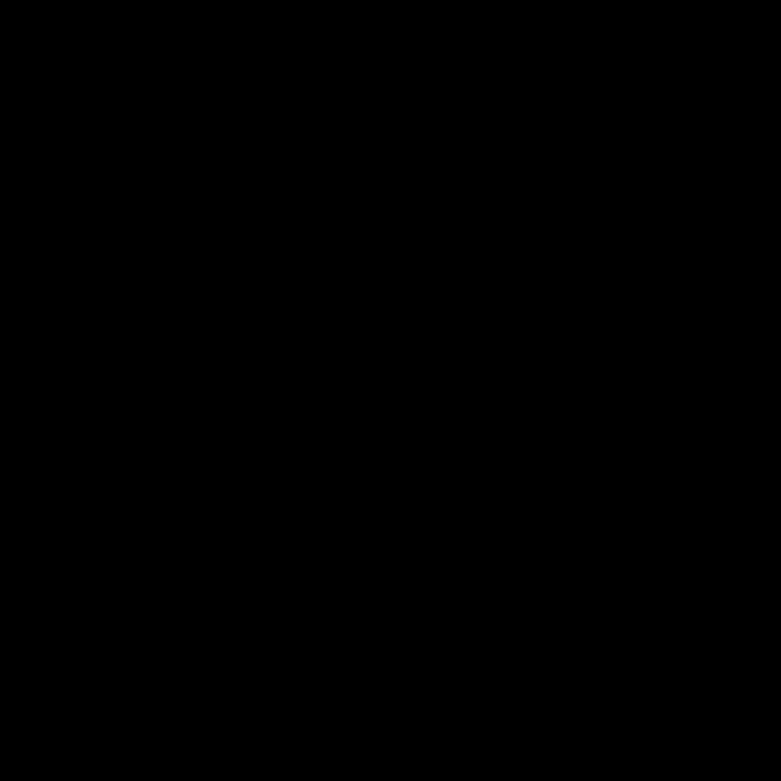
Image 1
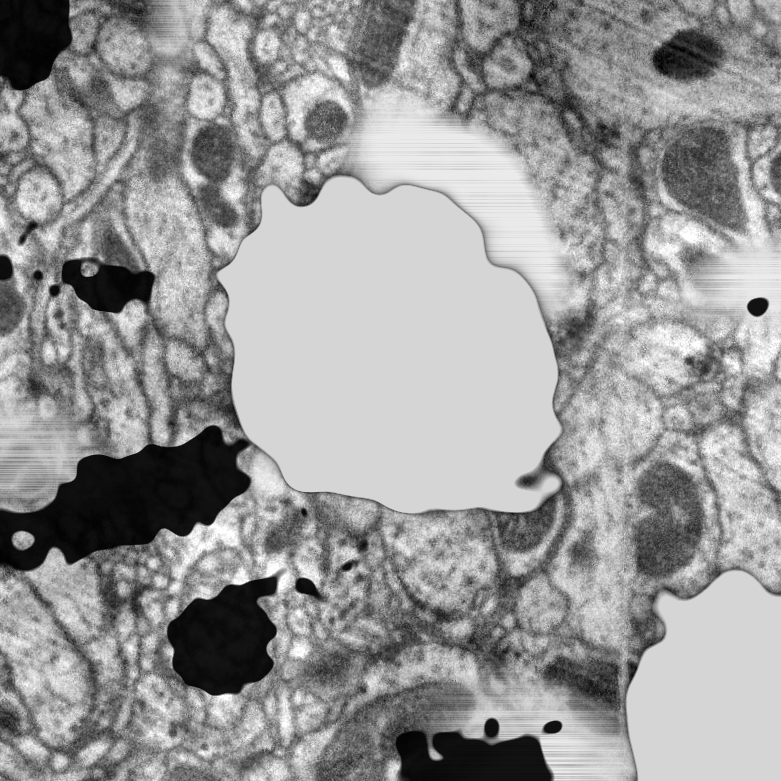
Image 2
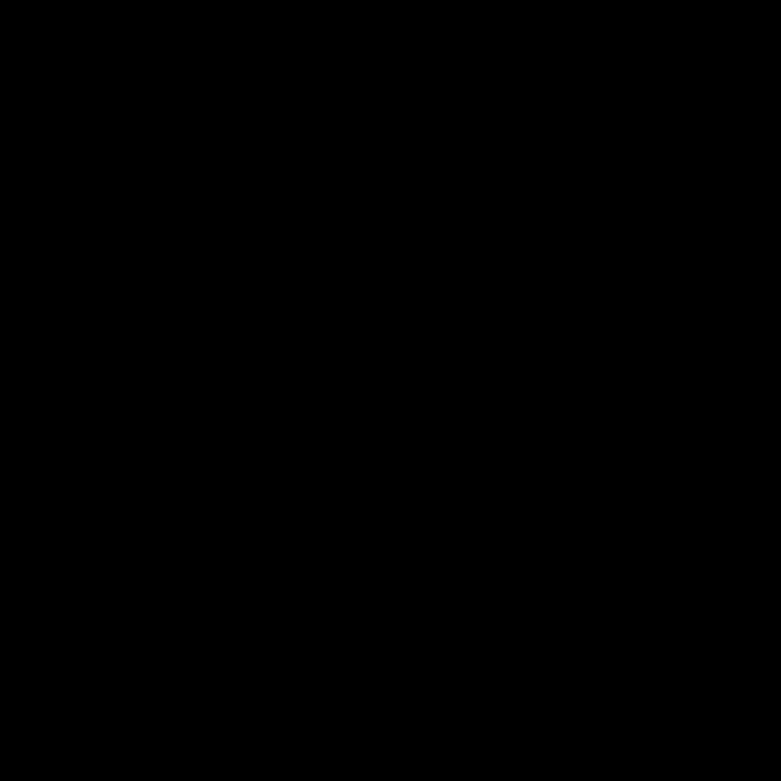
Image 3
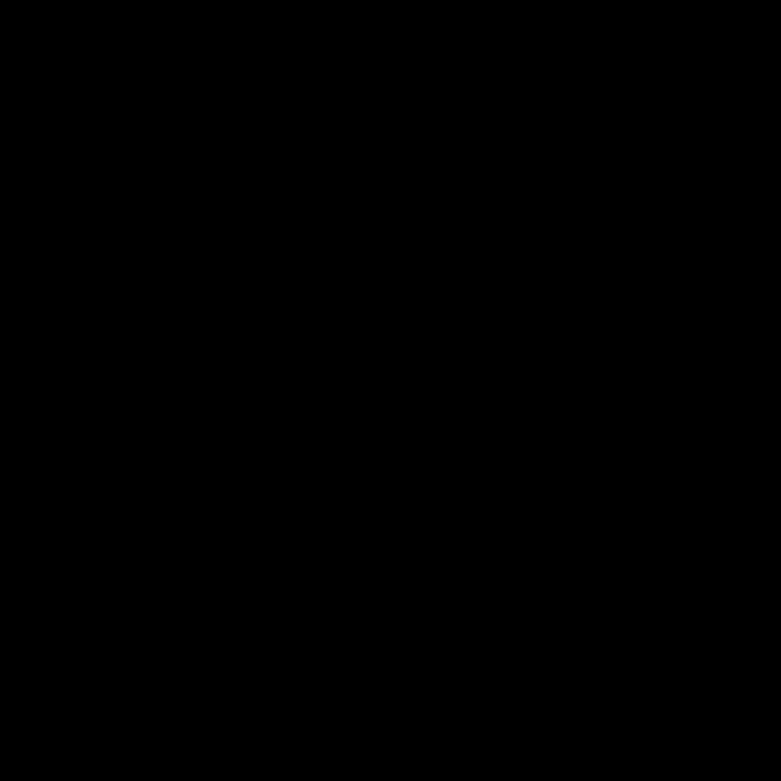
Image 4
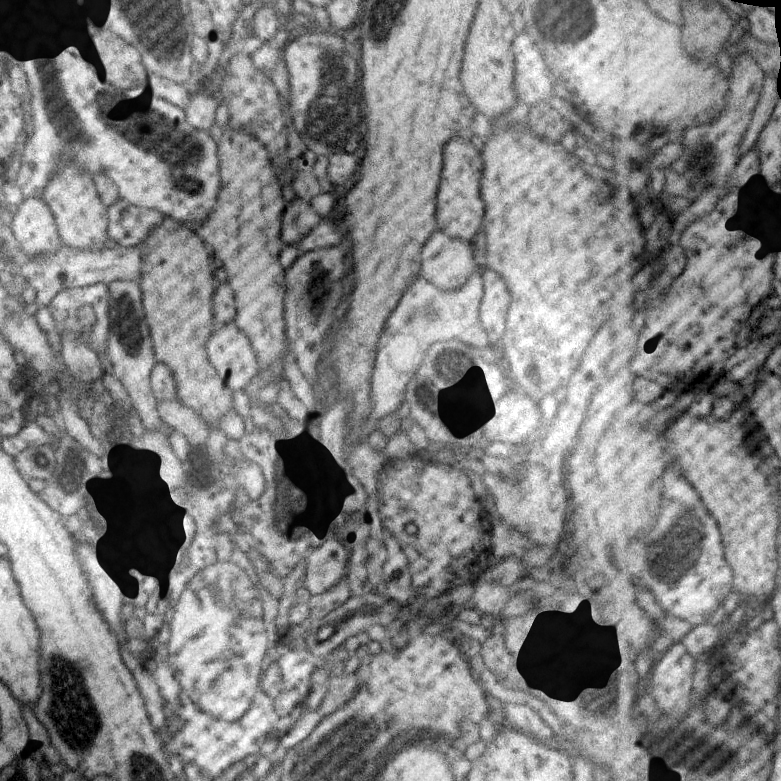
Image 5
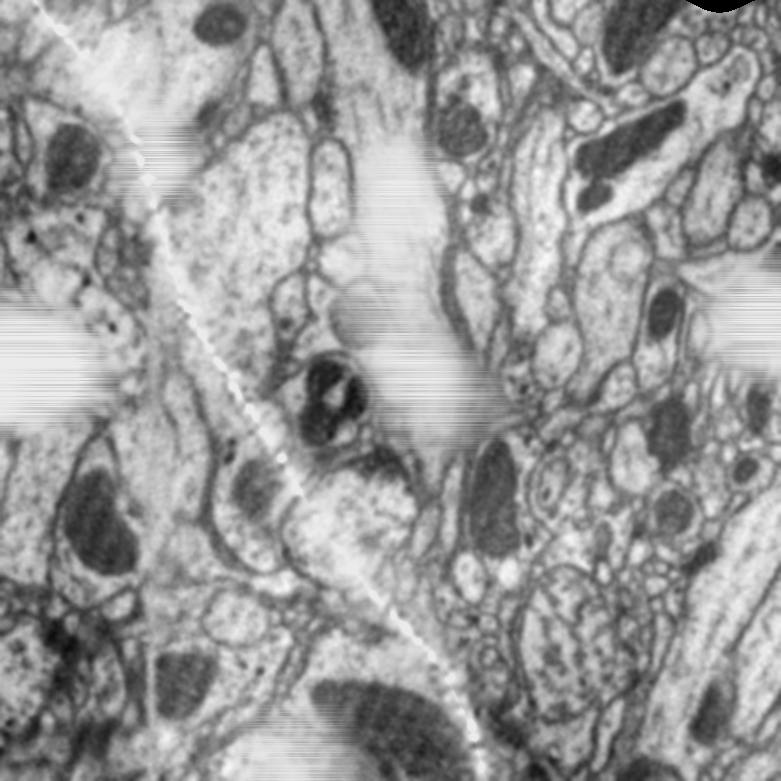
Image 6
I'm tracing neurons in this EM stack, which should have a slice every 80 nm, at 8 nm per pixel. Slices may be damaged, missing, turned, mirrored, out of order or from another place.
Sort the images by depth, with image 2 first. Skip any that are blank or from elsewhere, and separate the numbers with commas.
2, 6, 5

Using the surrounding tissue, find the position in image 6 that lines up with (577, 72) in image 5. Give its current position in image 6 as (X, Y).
(208, 81)

